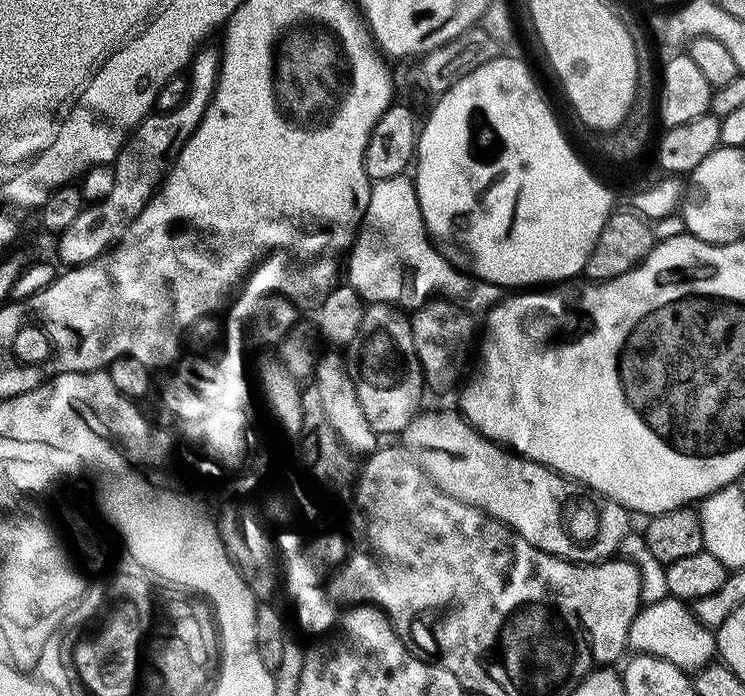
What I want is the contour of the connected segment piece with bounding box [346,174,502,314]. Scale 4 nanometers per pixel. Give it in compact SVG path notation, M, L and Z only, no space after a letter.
M408 174L382 178L372 184L366 214L346 256L346 280L354 290L358 290L365 302L394 304L405 310L415 310L433 298L447 298L463 304L473 313L484 314L502 299L502 290L497 284L477 280L476 277L455 268L433 244L431 236L428 235L428 227L424 225L422 210L418 206L416 185L413 177Z

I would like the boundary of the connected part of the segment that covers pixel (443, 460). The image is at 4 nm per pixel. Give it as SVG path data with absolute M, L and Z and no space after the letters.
M421 411L416 419L410 425L410 433L412 432L412 444L415 455L418 457L418 463L421 468L427 472L428 476L436 483L436 485L446 494L450 494L454 498L458 498L467 504L473 504L475 508L481 508L488 516L492 516L495 520L500 520L506 527L513 528L518 535L526 538L526 542L530 542L530 546L534 546L543 552L549 552L555 556L562 557L563 560L574 560L577 564L594 564L597 560L607 560L615 557L619 550L619 543L622 538L630 531L630 513L627 508L623 508L617 500L612 500L608 496L601 496L599 492L593 492L586 484L581 484L579 480L574 480L555 472L553 468L547 468L544 464L539 464L533 460L527 460L525 456L518 456L515 452L509 450L505 445L497 444L488 436L484 436L479 432L475 424L471 424L464 415L459 411L453 412L427 412Z

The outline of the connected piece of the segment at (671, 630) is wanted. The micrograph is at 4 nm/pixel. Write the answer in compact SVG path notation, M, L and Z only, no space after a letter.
M666 597L656 603L641 607L630 626L628 645L631 651L641 655L662 657L672 665L695 672L711 663L716 654L715 633L696 619L693 611L675 597Z

